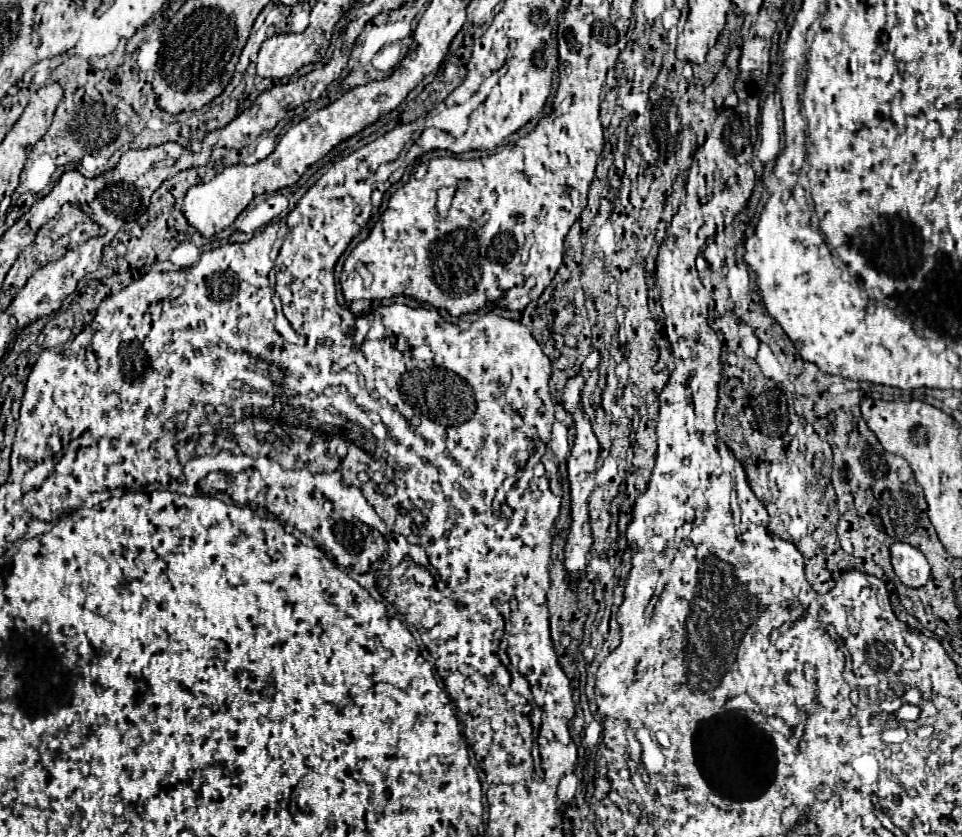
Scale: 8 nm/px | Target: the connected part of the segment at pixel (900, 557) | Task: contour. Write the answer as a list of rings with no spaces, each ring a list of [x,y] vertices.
[[[896,542],[890,546],[890,560],[896,576],[902,580],[904,586],[920,588],[926,584],[930,576],[930,566],[926,556],[918,548],[904,542]]]

